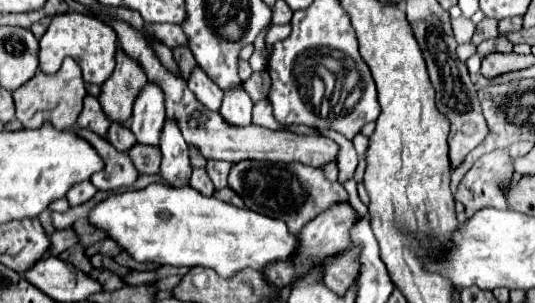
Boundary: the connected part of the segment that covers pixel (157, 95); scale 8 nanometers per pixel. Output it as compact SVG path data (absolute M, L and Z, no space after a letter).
M146 83L134 103L130 119L130 131L134 133L136 143L158 147L164 121L164 93L160 93L160 87Z

